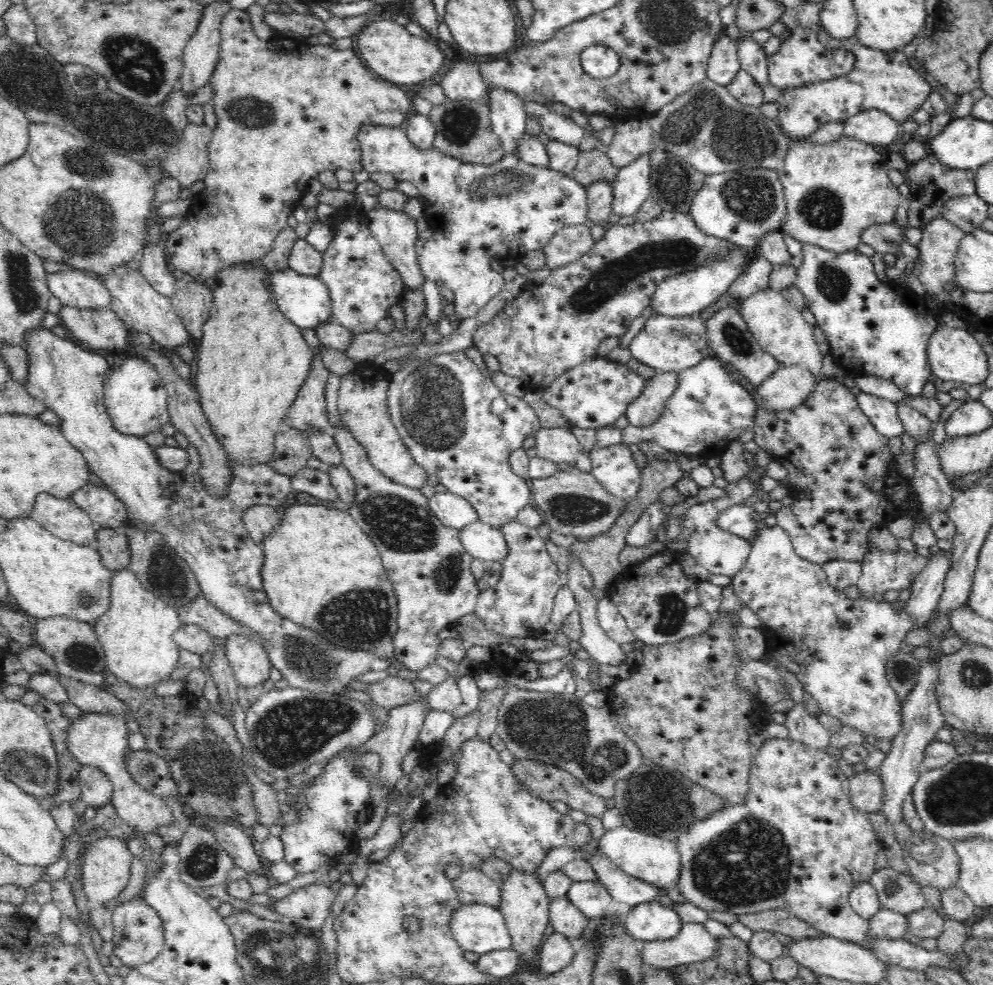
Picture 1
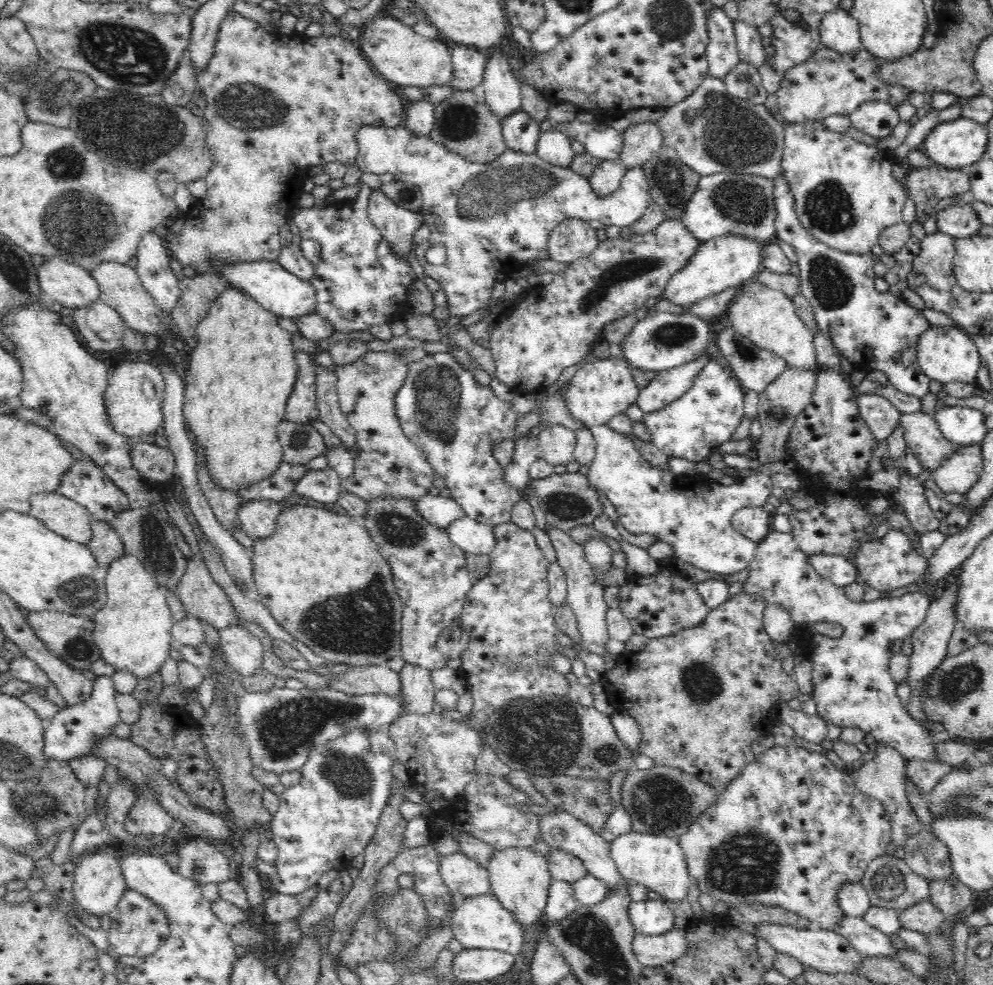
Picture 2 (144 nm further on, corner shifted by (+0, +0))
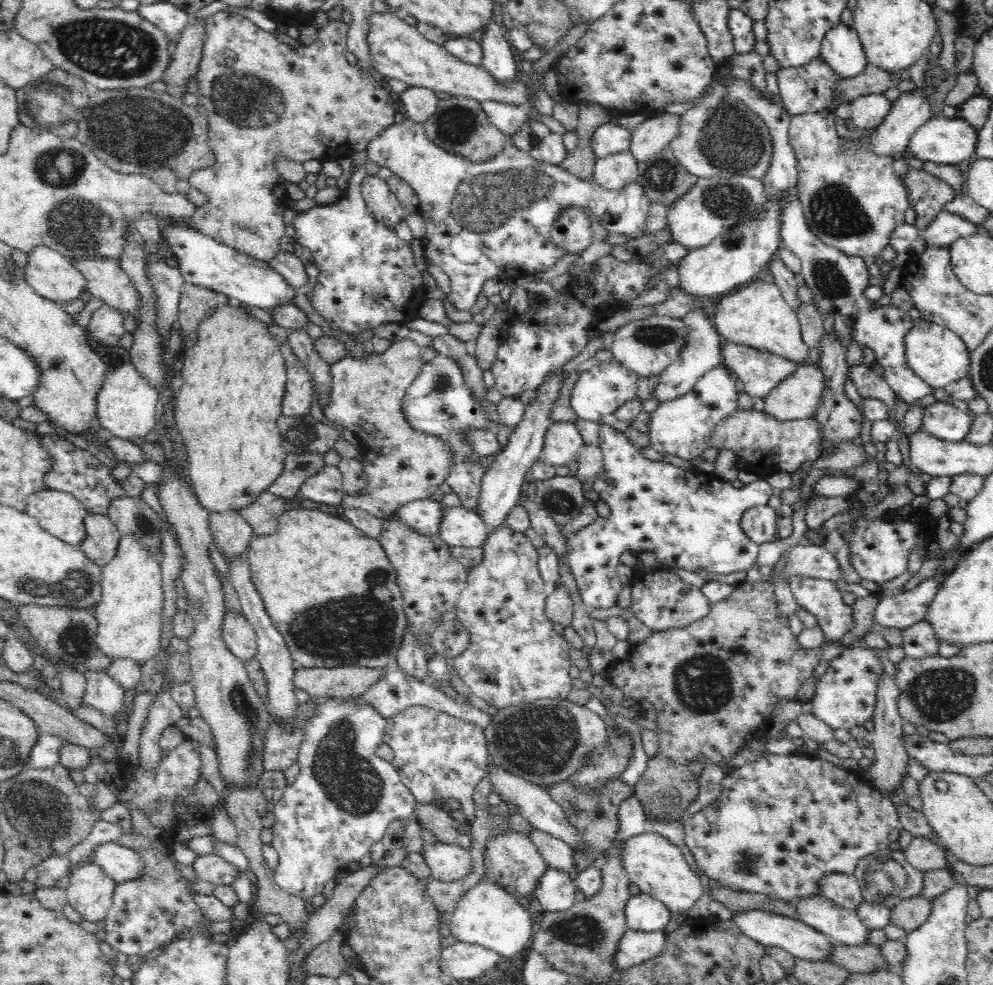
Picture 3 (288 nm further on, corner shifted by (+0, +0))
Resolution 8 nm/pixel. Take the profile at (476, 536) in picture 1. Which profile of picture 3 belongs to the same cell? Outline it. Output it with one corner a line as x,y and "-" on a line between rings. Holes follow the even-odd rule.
446,506
442,510
442,520
440,520
440,540
446,546
466,546
466,548
482,548
484,542
488,540
486,524
482,518
466,510
462,506
450,508

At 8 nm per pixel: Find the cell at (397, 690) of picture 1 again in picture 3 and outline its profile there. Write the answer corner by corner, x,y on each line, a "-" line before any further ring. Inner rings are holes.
360,666
344,668
300,668
294,672
294,686
306,690
314,700
352,698
368,692
384,670
366,670

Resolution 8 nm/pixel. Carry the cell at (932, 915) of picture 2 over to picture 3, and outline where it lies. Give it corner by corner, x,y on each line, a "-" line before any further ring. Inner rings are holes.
924,896
906,898
892,908
890,926
896,926
898,930
904,930
906,934
910,934
918,926
922,926
930,914
932,914
932,900

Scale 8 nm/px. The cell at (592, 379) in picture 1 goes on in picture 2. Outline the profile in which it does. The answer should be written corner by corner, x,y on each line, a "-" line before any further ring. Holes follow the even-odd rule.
614,356
580,368
574,376
572,386
566,392
566,404
570,414
574,416
574,420
584,422
588,430
594,426
608,424
614,416
634,406
638,398
640,398
640,390
630,372
630,362
626,358
614,358

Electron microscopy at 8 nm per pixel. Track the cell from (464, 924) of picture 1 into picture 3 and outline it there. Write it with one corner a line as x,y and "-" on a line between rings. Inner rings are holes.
490,878
480,880
474,888
468,888
454,908
454,914
450,918
450,932
456,938
456,942
466,942
472,946
486,948
500,958
514,958
518,954
524,954
532,942
534,930
530,912
518,902
510,890
498,886

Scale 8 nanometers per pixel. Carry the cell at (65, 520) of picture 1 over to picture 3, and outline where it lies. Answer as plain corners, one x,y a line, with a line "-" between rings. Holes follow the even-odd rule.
44,488
28,498
24,512
36,518
46,534
66,542
68,546
80,546
86,536
84,518
88,516
88,510
68,492

